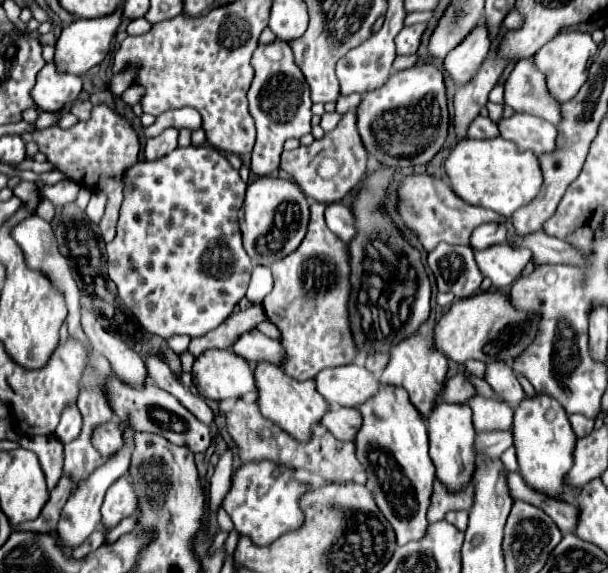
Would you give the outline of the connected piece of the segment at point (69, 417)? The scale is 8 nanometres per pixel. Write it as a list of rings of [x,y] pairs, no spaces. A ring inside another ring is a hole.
[[[67,406],[63,416],[61,416],[61,422],[59,422],[57,430],[55,430],[55,436],[63,444],[67,444],[67,442],[75,440],[79,432],[81,432],[81,414],[79,414],[77,406]]]

